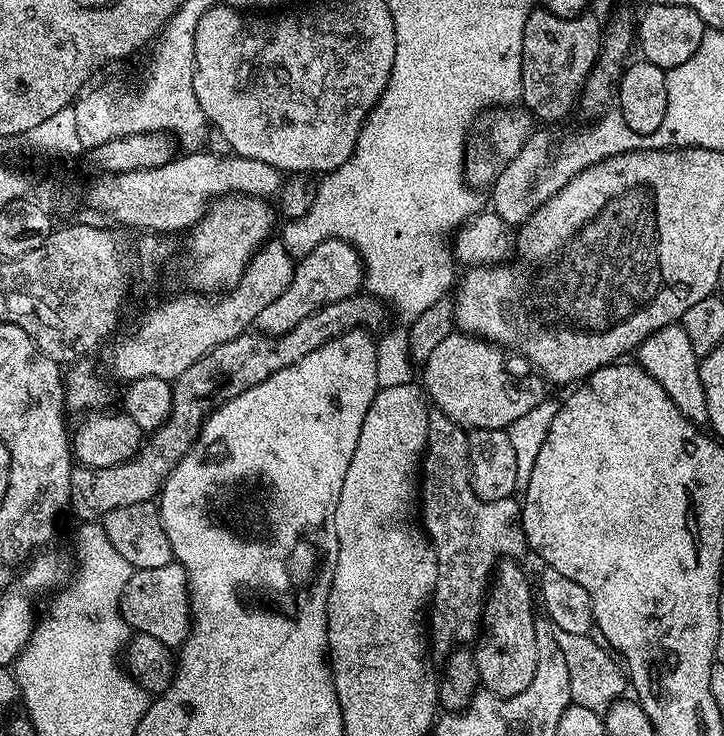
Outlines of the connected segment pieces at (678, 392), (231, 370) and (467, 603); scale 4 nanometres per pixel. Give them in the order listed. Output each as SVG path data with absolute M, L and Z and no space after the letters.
M675 323L650 334L650 338L643 340L635 350L634 356L640 367L646 369L666 390L668 397L679 406L685 418L697 426L708 424L706 392L702 390L700 377L700 360L694 346L690 346L690 338L686 338L683 326Z
M357 294L347 296L338 302L328 304L320 312L315 312L310 318L298 322L294 330L286 333L285 336L266 336L259 330L247 330L232 341L223 342L210 354L198 358L194 366L182 370L182 374L176 380L171 381L172 386L172 409L159 431L151 433L150 439L141 447L139 453L132 460L127 460L125 464L116 464L112 468L86 468L76 466L72 469L72 495L70 497L71 511L76 511L77 521L80 522L100 522L104 516L111 511L119 510L124 506L133 506L134 503L146 503L155 501L160 495L160 489L164 487L165 480L168 479L178 462L196 444L205 420L212 415L213 411L220 408L226 402L238 398L238 394L246 394L254 386L266 382L278 370L286 370L286 366L294 366L294 362L302 362L306 354L318 350L326 342L330 342L336 336L341 336L344 332L355 332L357 330L373 330L384 320L385 305L371 294Z
M429 411L428 444L422 457L422 527L438 558L438 578L430 597L430 648L440 658L447 657L454 648L471 645L481 635L484 601L497 565L505 558L520 558L526 552L524 528L520 525L521 505L514 501L483 500L474 494L472 474L468 471L468 432L458 422L446 418L446 414Z

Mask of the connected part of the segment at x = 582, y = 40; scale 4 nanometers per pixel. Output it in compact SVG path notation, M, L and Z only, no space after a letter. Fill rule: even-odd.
M537 7L526 22L522 42L523 107L537 121L552 124L564 120L577 107L580 92L596 59L600 56L602 24L595 15L559 16L547 8Z

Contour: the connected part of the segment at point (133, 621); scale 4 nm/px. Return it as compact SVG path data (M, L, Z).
M175 562L154 569L135 569L130 582L126 582L126 590L122 590L120 613L133 633L150 634L150 638L158 638L168 648L179 649L192 632L188 571Z

